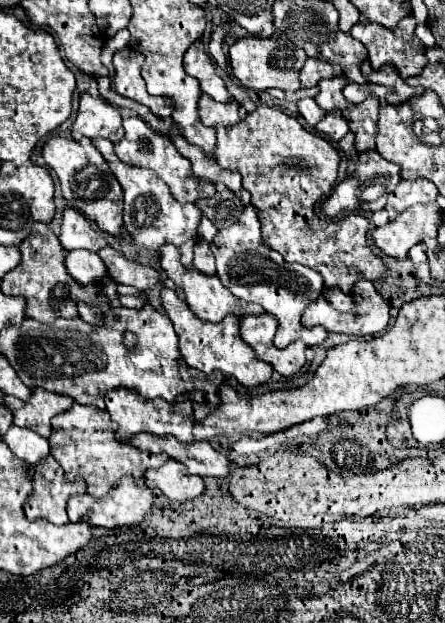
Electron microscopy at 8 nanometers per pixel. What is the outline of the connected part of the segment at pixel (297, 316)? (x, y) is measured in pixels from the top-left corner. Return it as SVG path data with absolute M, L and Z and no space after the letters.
M253 204L245 206L239 220L217 232L211 242L211 250L217 260L217 278L221 284L231 290L233 296L245 302L261 304L265 312L277 316L279 328L275 334L275 346L287 348L293 340L303 340L307 346L317 346L327 338L325 328L305 328L301 324L303 310L321 296L323 278L317 270L305 268L301 264L287 264L281 254L267 248L261 240L259 218Z

